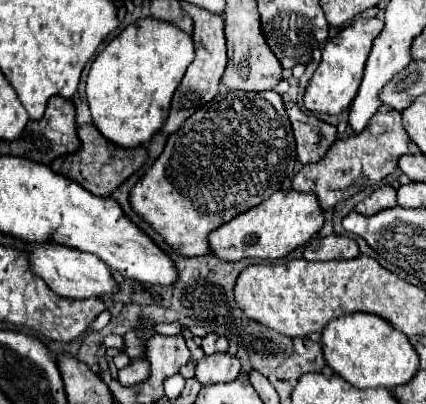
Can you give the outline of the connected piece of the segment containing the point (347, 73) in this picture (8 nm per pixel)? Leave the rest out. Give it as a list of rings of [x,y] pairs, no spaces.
[[[357,18],[351,26],[343,28],[335,38],[331,38],[323,48],[323,58],[307,86],[305,92],[305,106],[313,112],[325,112],[325,114],[339,114],[343,108],[351,106],[353,98],[357,96],[357,90],[363,80],[363,68],[365,60],[371,52],[371,44],[375,36],[383,30],[383,20],[373,18]]]

